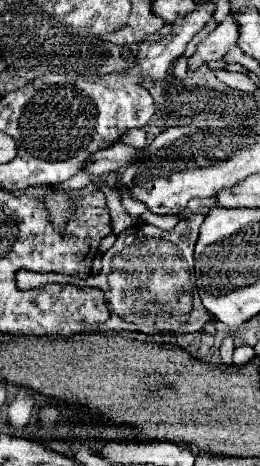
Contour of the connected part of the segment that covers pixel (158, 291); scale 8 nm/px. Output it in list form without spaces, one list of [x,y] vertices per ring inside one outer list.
[[[193,214],[191,218],[179,220],[171,232],[159,230],[147,222],[139,222],[137,226],[121,232],[115,244],[103,254],[101,274],[77,280],[69,274],[53,274],[53,272],[33,274],[27,270],[23,272],[19,270],[17,286],[21,290],[31,290],[41,284],[57,282],[57,284],[93,286],[103,290],[105,294],[113,294],[111,318],[105,322],[105,328],[99,330],[133,330],[145,334],[197,332],[211,320],[211,314],[199,300],[193,270],[195,264],[193,248],[203,220],[205,220],[203,214]]]

